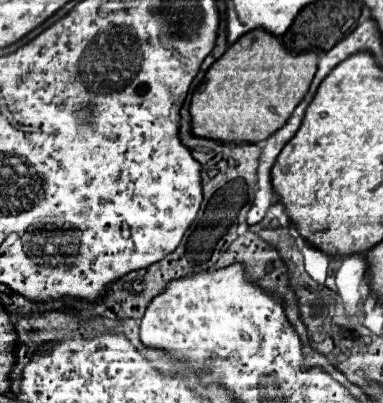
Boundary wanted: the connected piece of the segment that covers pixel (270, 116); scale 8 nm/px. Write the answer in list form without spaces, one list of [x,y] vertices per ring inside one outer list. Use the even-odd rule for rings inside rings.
[[[262,28],[246,32],[218,58],[204,76],[204,82],[192,94],[190,114],[192,114],[192,132],[202,138],[218,138],[220,142],[262,142],[272,136],[274,130],[280,130],[294,108],[306,96],[312,78],[316,74],[318,52],[292,54],[284,48],[282,40]]]

